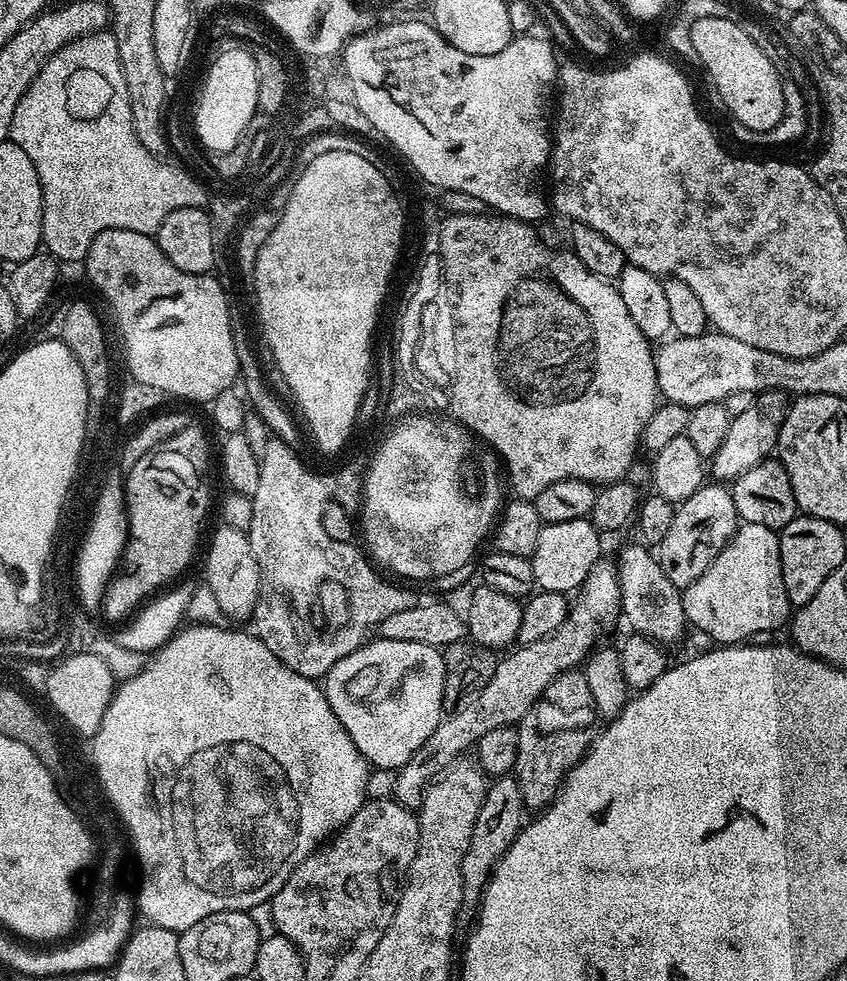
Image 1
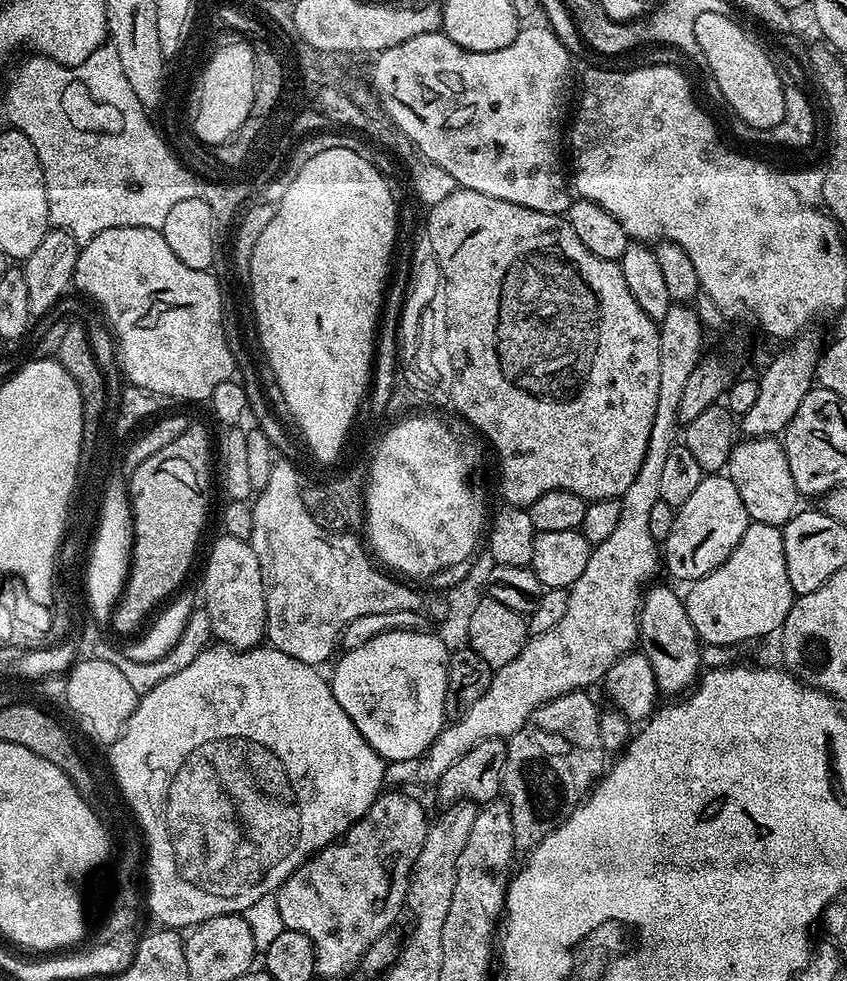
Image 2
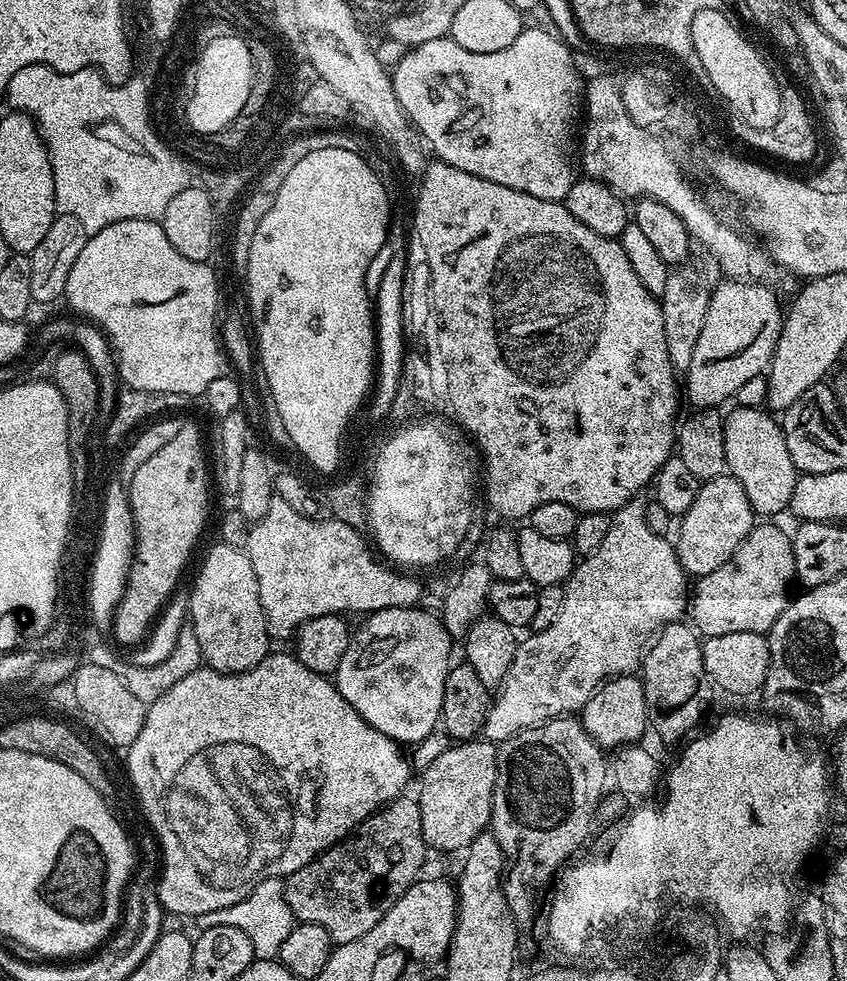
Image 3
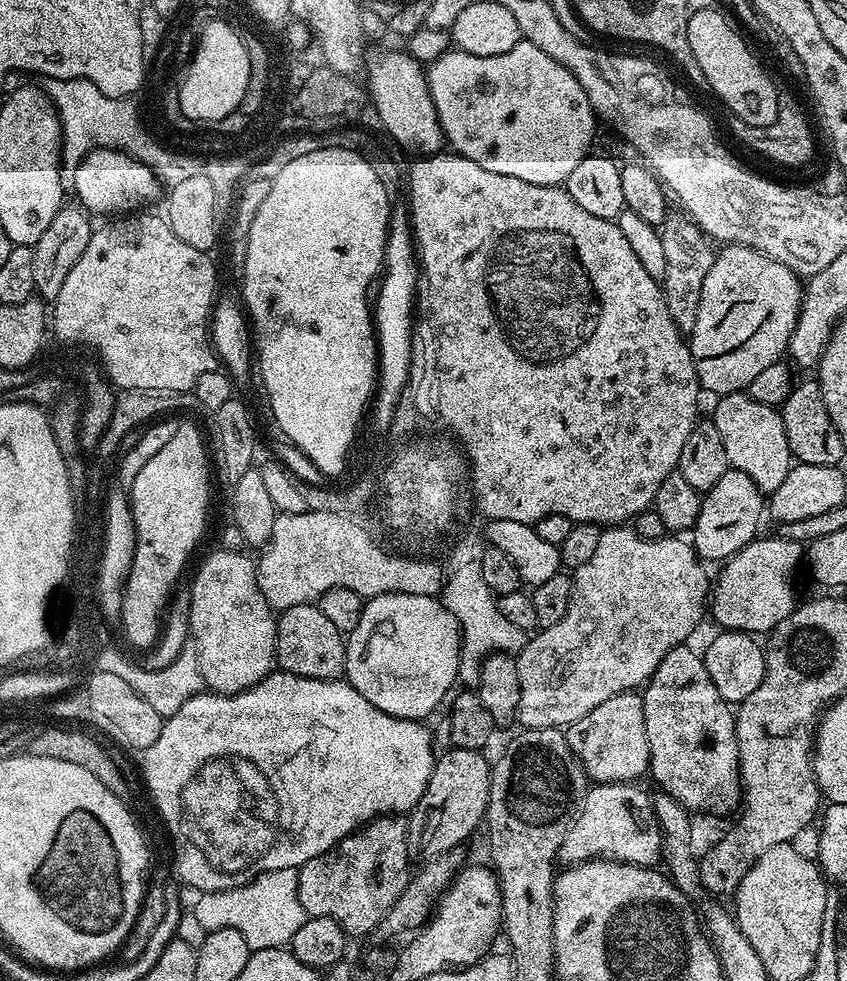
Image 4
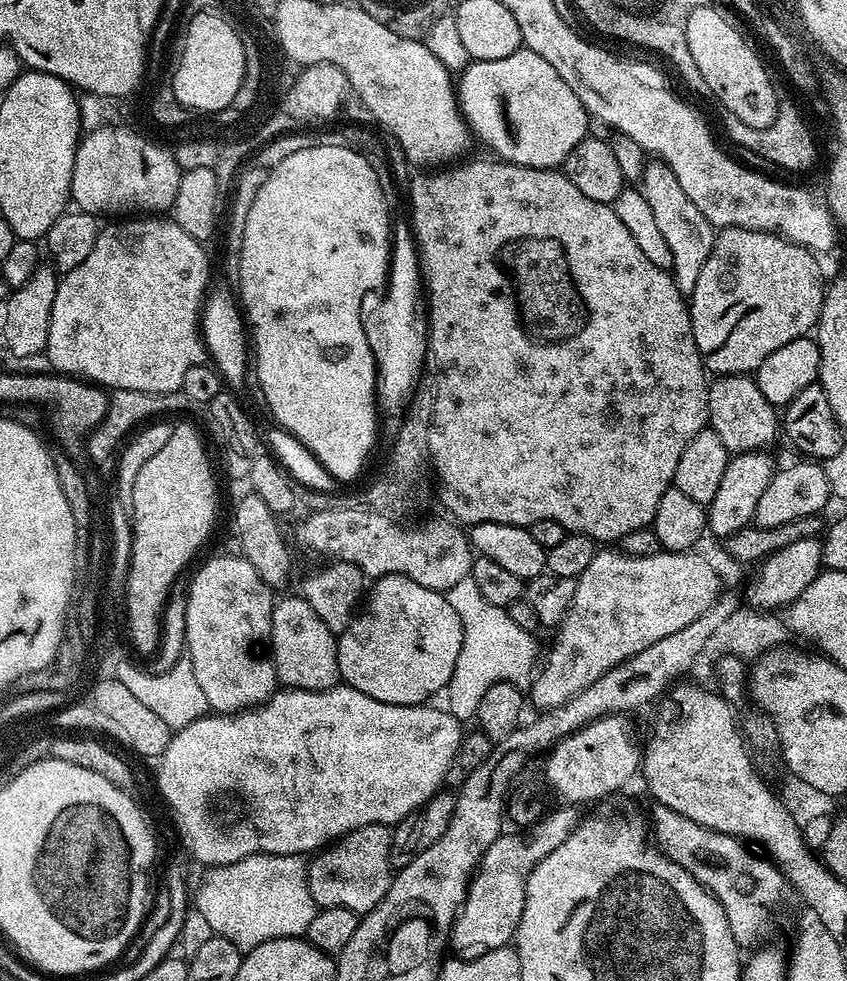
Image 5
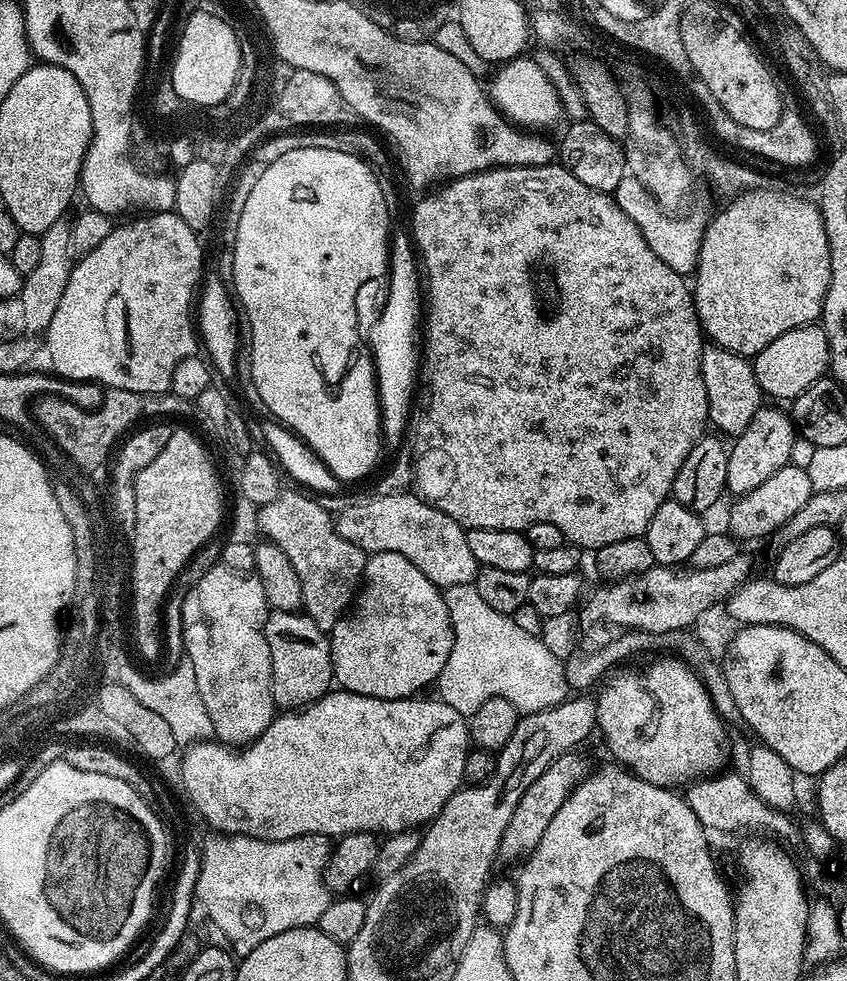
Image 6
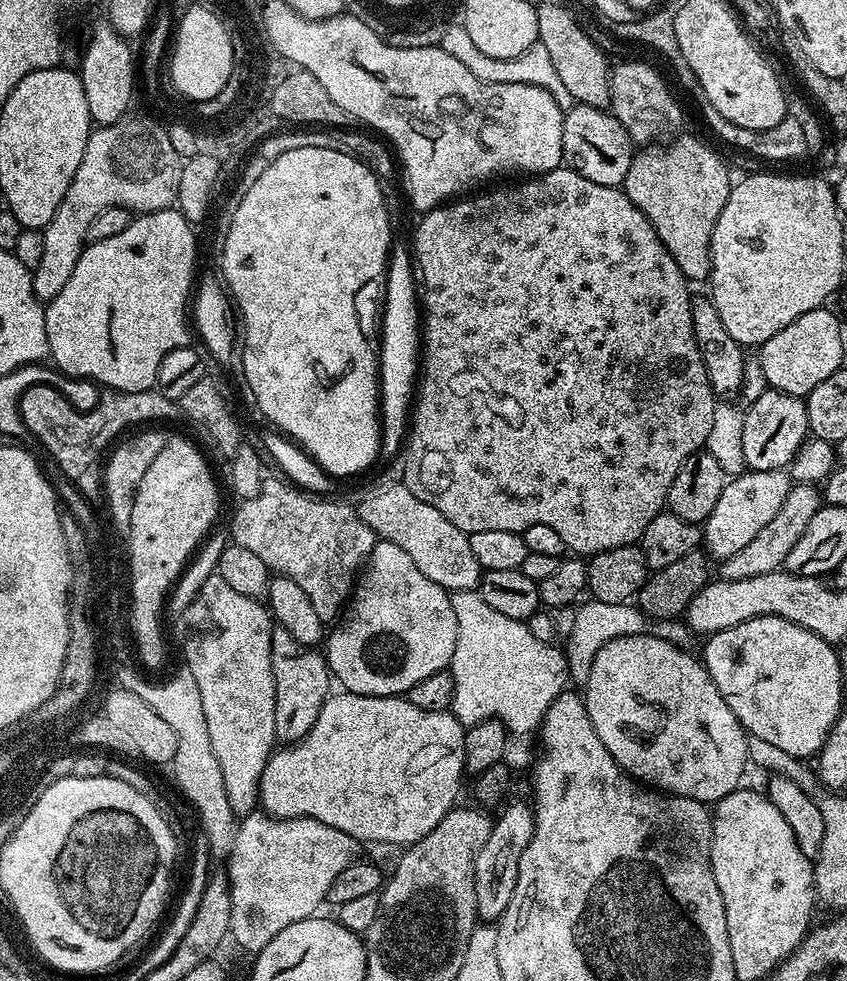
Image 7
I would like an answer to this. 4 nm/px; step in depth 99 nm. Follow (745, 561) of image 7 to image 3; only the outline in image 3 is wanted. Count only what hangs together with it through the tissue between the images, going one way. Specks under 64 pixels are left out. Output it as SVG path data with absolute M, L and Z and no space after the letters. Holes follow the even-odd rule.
M637 498L626 502L610 516L610 531L606 534L606 539L602 541L602 546L598 546L598 550L594 550L594 554L583 557L577 563L572 576L563 585L564 601L562 602L562 610L558 614L558 622L554 622L554 626L550 626L541 632L532 632L528 637L521 639L516 645L516 657L510 666L510 670L506 674L504 683L500 685L495 693L494 699L489 703L488 713L486 714L486 722L484 723L483 739L493 742L503 742L509 740L511 736L517 736L519 732L526 728L533 728L539 724L545 724L547 720L553 720L559 716L571 716L579 714L586 706L586 702L590 702L590 698L594 693L602 687L606 681L614 676L627 676L635 673L641 667L644 659L644 653L650 647L650 641L660 635L660 631L667 624L677 623L681 619L680 616L685 615L686 609L690 604L690 577L684 568L680 565L680 560L676 556L676 549L671 539L654 534L654 530L650 530L650 526L644 524L644 505L643 499Z

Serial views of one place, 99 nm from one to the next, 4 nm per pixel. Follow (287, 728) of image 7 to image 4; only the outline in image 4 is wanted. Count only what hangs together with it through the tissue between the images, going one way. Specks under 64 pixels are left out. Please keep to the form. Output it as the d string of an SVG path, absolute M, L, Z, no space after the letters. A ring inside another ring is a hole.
M309 602L307 604L299 604L298 606L290 606L279 613L276 621L276 664L279 665L283 671L294 674L295 676L301 676L302 678L314 678L315 680L339 680L344 676L344 663L346 662L346 654L344 653L345 639L345 633L340 632L338 626L334 626L334 622L330 622L330 618L326 618L326 614L322 614L322 610L315 603Z

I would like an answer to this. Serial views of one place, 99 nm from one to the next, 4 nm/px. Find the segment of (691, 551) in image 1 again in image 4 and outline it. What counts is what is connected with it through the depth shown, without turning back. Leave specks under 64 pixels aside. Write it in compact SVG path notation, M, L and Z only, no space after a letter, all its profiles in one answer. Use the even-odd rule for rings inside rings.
M729 467L728 472L722 474L718 482L714 482L712 489L703 493L698 510L698 522L690 530L690 543L695 548L696 555L704 562L709 562L708 560L723 562L736 552L740 552L751 540L757 539L759 532L756 531L760 528L760 515L765 515L765 512L766 496L758 490L754 478L750 478L750 474L742 474L742 470Z

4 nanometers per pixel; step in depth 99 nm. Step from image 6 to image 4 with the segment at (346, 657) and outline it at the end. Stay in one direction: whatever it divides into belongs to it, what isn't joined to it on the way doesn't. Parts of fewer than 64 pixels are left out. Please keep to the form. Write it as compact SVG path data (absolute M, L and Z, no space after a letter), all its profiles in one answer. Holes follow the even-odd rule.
M387 592L369 596L362 604L358 626L347 633L344 641L344 676L370 706L378 706L382 714L403 720L427 721L428 715L453 691L460 674L460 623L450 614L443 599L426 594Z

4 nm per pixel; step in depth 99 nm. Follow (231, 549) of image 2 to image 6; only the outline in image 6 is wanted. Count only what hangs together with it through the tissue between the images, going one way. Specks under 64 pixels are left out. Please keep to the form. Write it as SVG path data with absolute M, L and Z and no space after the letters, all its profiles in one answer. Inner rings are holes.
M217 562L198 582L194 582L192 587L183 593L184 601L180 604L180 628L184 631L184 648L186 659L190 666L194 666L194 678L198 682L198 694L202 694L202 702L206 705L206 714L210 714L212 730L217 741L223 742L229 746L243 746L251 744L252 741L259 738L270 726L270 722L277 715L278 709L274 698L272 697L272 671L270 670L270 646L266 646L266 634L264 633L264 623L269 614L269 606L266 602L266 594L262 590L262 582L254 574L239 572L233 568L228 568L225 564Z

